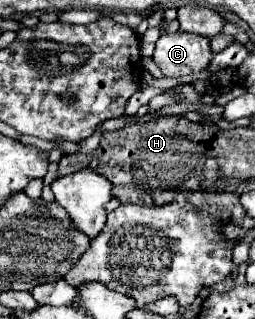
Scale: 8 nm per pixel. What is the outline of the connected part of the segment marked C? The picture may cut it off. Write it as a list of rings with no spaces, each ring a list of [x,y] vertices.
[[[182,31],[166,33],[158,39],[152,59],[166,77],[200,73],[212,61],[210,39]]]

